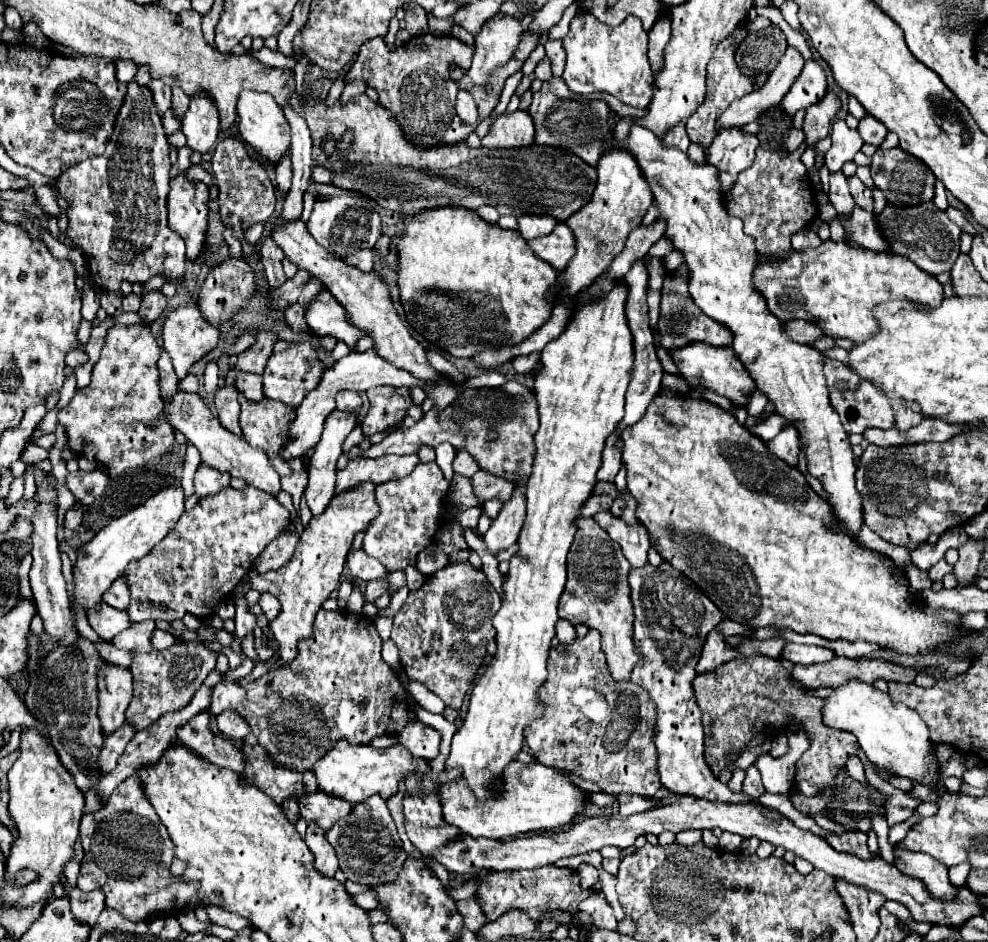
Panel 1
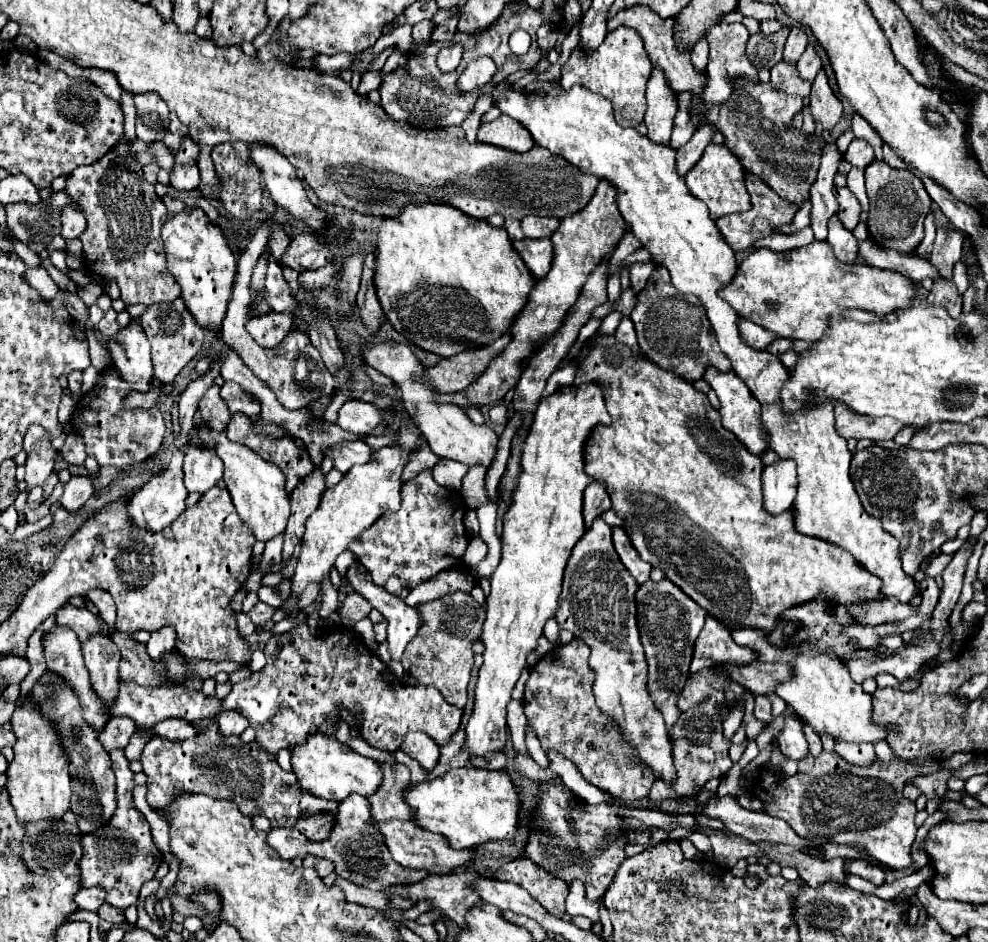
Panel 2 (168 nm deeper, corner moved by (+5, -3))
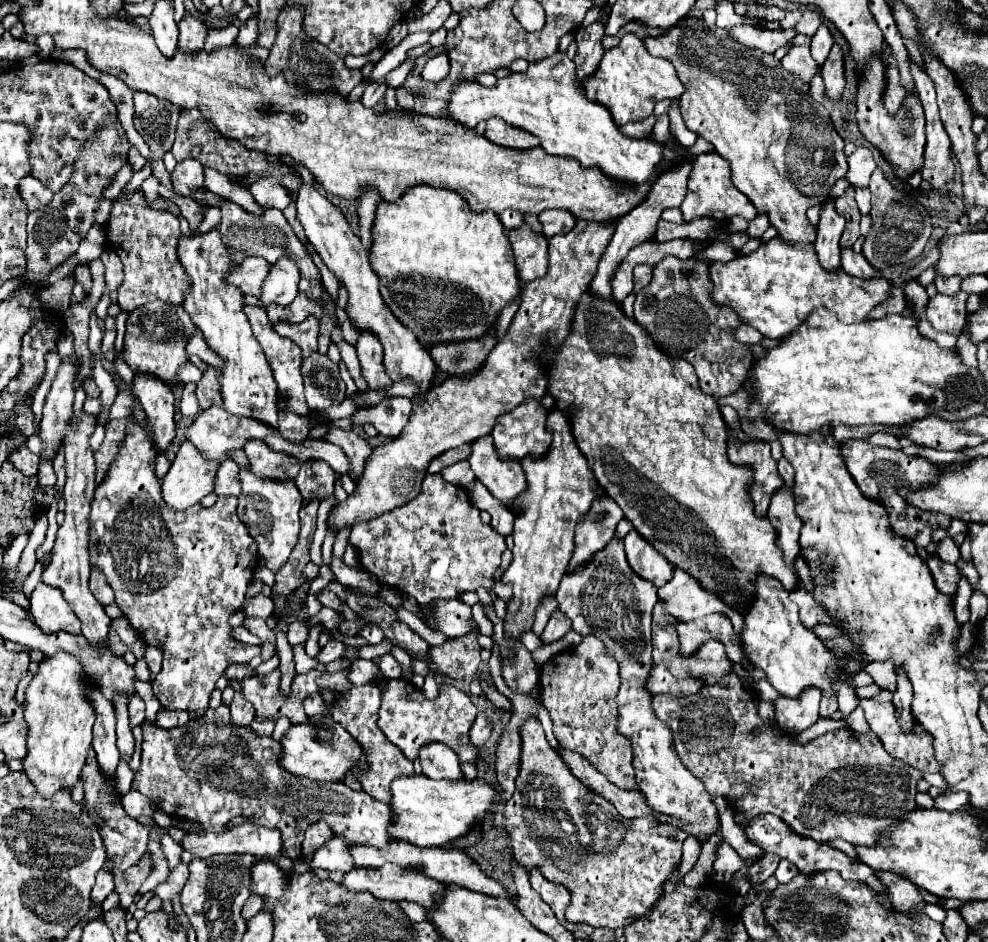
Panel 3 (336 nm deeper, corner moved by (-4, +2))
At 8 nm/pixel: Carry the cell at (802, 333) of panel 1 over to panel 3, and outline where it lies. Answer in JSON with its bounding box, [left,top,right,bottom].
[635,255,755,399]

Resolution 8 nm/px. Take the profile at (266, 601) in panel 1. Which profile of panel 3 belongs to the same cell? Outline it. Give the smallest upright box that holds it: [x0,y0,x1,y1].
[245,595,273,619]

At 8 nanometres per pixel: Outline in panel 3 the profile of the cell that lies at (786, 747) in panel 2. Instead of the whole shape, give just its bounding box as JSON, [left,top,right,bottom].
[775,689,821,733]

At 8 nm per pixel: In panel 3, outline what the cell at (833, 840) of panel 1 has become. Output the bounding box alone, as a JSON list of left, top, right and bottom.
[875,871,925,913]

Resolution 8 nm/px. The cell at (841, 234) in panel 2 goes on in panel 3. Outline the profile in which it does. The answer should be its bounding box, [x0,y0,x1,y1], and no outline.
[841,247,883,277]

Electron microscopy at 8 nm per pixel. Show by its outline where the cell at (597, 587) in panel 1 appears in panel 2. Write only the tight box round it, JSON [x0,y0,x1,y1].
[556,518,676,786]

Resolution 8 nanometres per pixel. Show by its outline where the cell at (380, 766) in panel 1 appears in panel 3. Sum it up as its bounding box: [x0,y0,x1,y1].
[281,715,369,783]

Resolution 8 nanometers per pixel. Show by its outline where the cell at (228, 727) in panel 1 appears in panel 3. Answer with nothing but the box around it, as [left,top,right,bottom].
[231,681,255,725]

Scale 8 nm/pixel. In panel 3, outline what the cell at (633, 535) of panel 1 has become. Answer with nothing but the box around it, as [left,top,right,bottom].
[625,529,673,587]

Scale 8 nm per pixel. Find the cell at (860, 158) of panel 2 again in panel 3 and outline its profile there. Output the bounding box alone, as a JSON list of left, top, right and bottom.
[847,145,875,187]

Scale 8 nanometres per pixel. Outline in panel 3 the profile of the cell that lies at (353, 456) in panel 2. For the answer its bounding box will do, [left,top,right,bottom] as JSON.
[263,435,351,473]

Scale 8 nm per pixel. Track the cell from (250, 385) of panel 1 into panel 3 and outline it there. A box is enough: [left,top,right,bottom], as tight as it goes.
[177,229,277,425]

